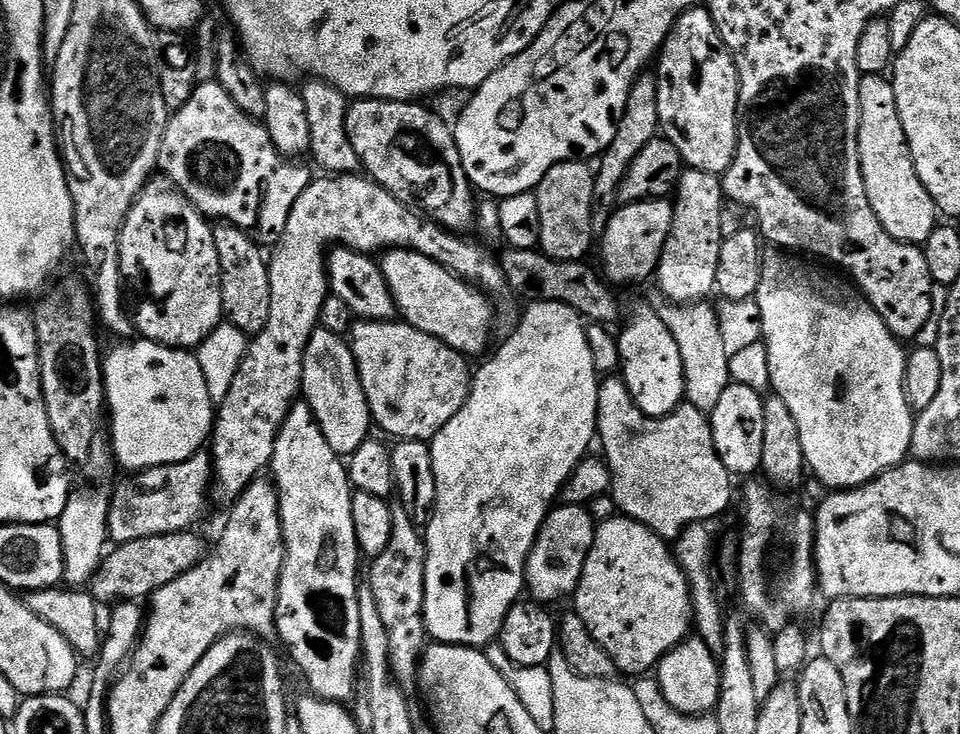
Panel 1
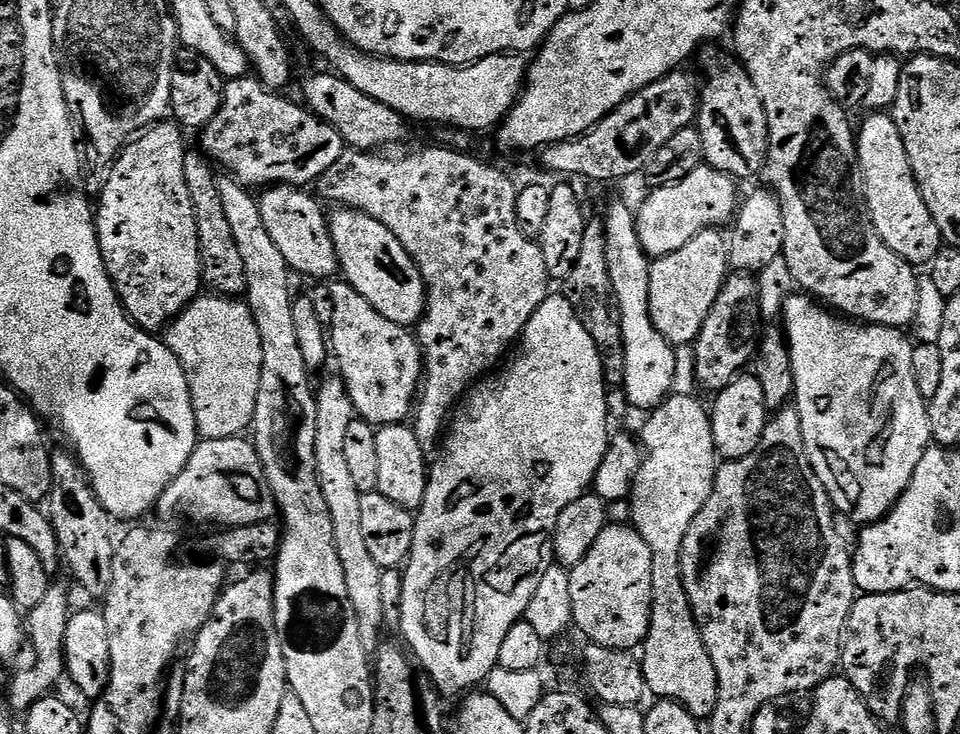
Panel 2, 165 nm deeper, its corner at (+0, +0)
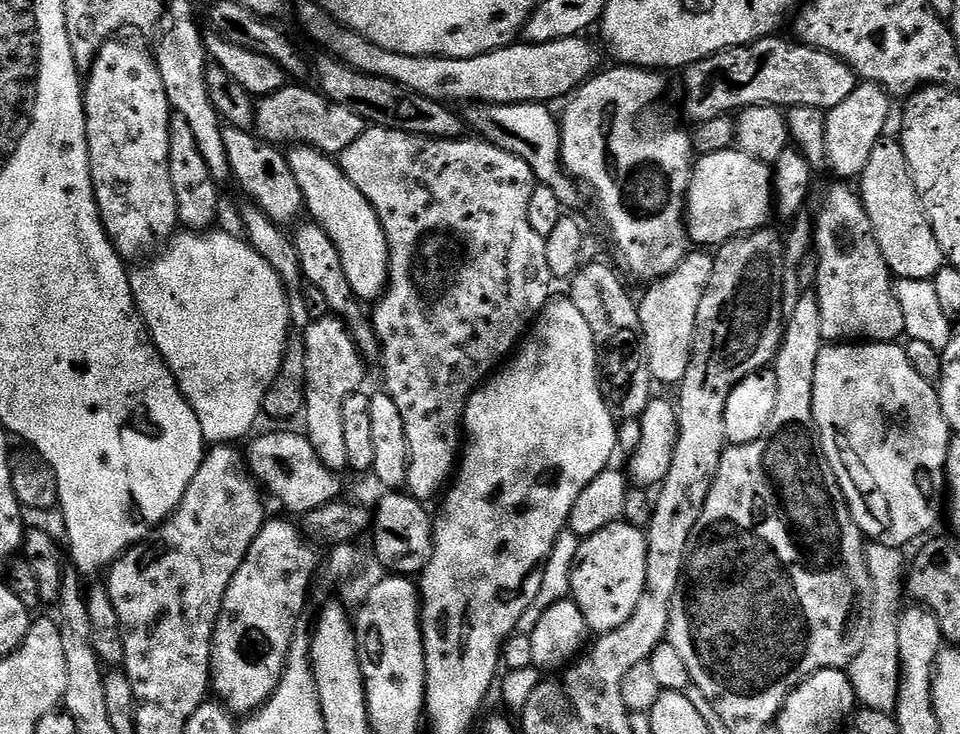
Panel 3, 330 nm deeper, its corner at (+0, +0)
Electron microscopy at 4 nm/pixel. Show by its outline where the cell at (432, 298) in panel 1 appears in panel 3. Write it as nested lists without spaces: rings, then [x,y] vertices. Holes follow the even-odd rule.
[[[303,146],[289,147],[286,155],[290,170],[294,170],[298,190],[302,190],[304,195],[307,215],[312,215],[309,217],[321,224],[326,234],[330,234],[330,242],[334,242],[338,258],[342,258],[342,270],[346,274],[346,282],[350,282],[353,297],[360,302],[379,300],[388,286],[389,275],[388,243],[378,214],[368,205],[362,190],[358,190],[358,186],[346,178],[331,155]]]

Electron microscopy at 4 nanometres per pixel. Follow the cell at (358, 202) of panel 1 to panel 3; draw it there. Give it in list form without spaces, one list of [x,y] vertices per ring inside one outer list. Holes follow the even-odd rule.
[[[368,126],[365,127],[362,138],[358,138],[358,142],[350,142],[350,146],[346,146],[346,150],[338,156],[340,169],[346,174],[346,178],[350,178],[350,182],[354,182],[354,186],[358,186],[358,190],[362,190],[368,205],[378,214],[386,234],[388,286],[384,290],[384,295],[375,301],[376,313],[371,313],[370,323],[375,328],[376,338],[380,342],[379,355],[382,360],[384,356],[385,385],[383,384],[383,387],[388,395],[394,398],[394,403],[398,406],[398,414],[402,414],[402,426],[406,428],[408,443],[406,492],[407,495],[421,502],[428,502],[431,496],[439,497],[445,485],[453,479],[454,469],[462,452],[462,425],[468,399],[513,355],[514,349],[524,339],[530,325],[554,296],[552,292],[554,281],[550,274],[550,266],[546,263],[546,239],[538,235],[530,226],[530,194],[534,194],[536,189],[538,183],[536,176],[530,170],[530,166],[522,162],[522,158],[488,143],[483,138],[468,139],[436,140],[433,136],[419,136],[406,134],[402,130]]]

